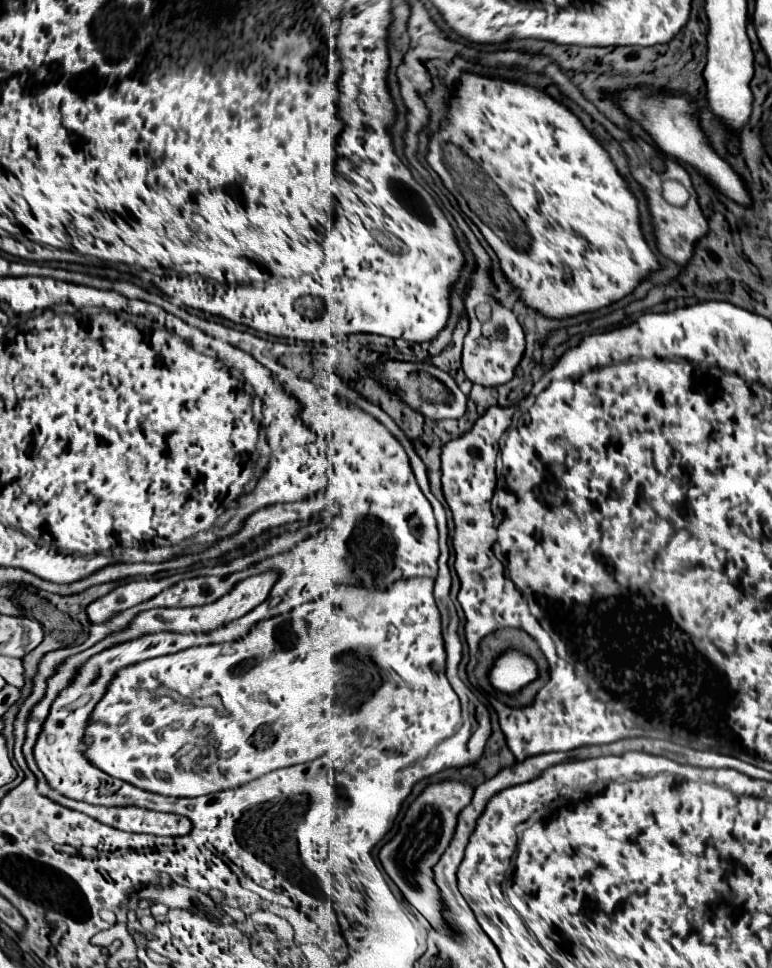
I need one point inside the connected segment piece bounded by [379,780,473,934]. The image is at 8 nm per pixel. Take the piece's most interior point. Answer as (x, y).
(428, 826)

